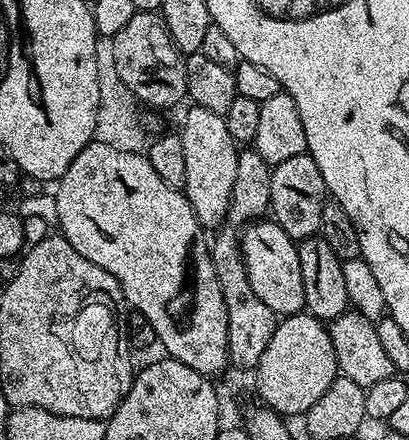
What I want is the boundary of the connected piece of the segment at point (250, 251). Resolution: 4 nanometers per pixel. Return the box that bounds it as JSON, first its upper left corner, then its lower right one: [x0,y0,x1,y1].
[241,220,306,316]

